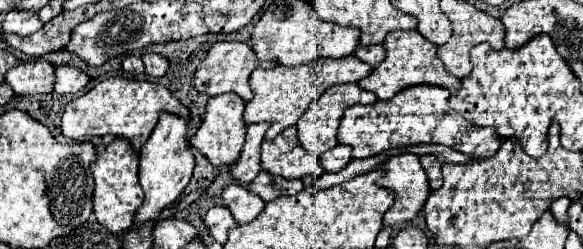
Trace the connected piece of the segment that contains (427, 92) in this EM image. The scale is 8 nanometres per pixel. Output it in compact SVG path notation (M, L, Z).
M413 86L413 90L403 90L389 102L379 100L373 106L351 106L343 114L337 138L341 144L353 148L353 158L371 158L391 148L415 144L443 144L473 158L493 156L501 146L501 140L493 134L493 130L477 130L477 126L469 126L461 114L447 106L447 100L449 90L441 90L437 86Z

